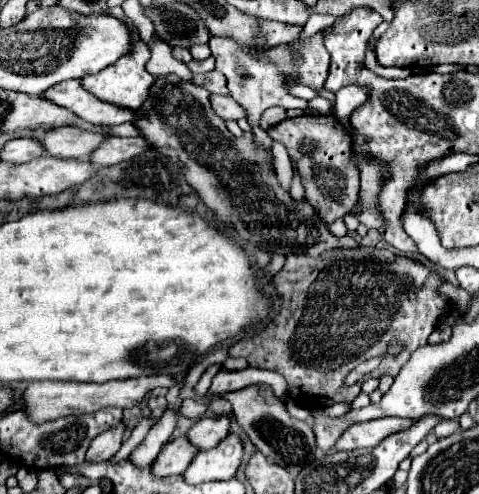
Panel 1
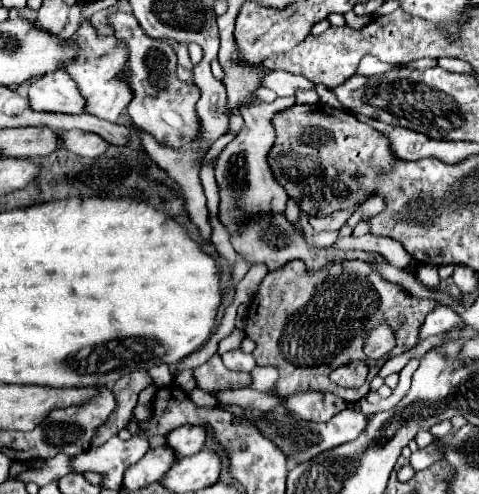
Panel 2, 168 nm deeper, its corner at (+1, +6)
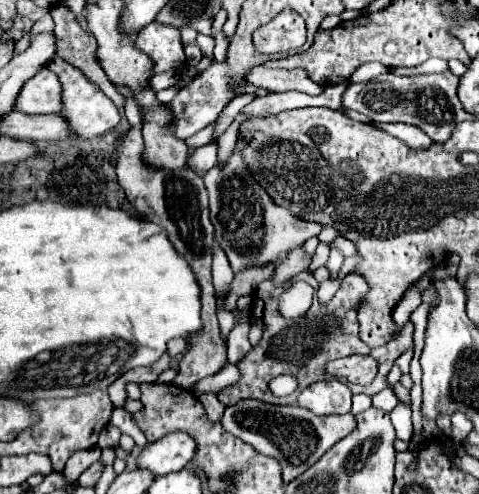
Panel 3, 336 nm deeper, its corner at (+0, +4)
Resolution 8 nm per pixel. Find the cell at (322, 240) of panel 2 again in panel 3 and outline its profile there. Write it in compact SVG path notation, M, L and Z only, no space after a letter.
M320 242L318 248L316 248L316 254L314 254L314 262L312 262L312 266L310 266L310 272L312 272L314 268L326 264L326 262L328 262L328 244Z

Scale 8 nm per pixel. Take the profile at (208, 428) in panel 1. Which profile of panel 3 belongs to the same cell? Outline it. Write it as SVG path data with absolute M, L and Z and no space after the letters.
M170 432L154 444L146 444L138 458L138 468L150 470L154 476L178 472L194 458L196 444L186 432Z

